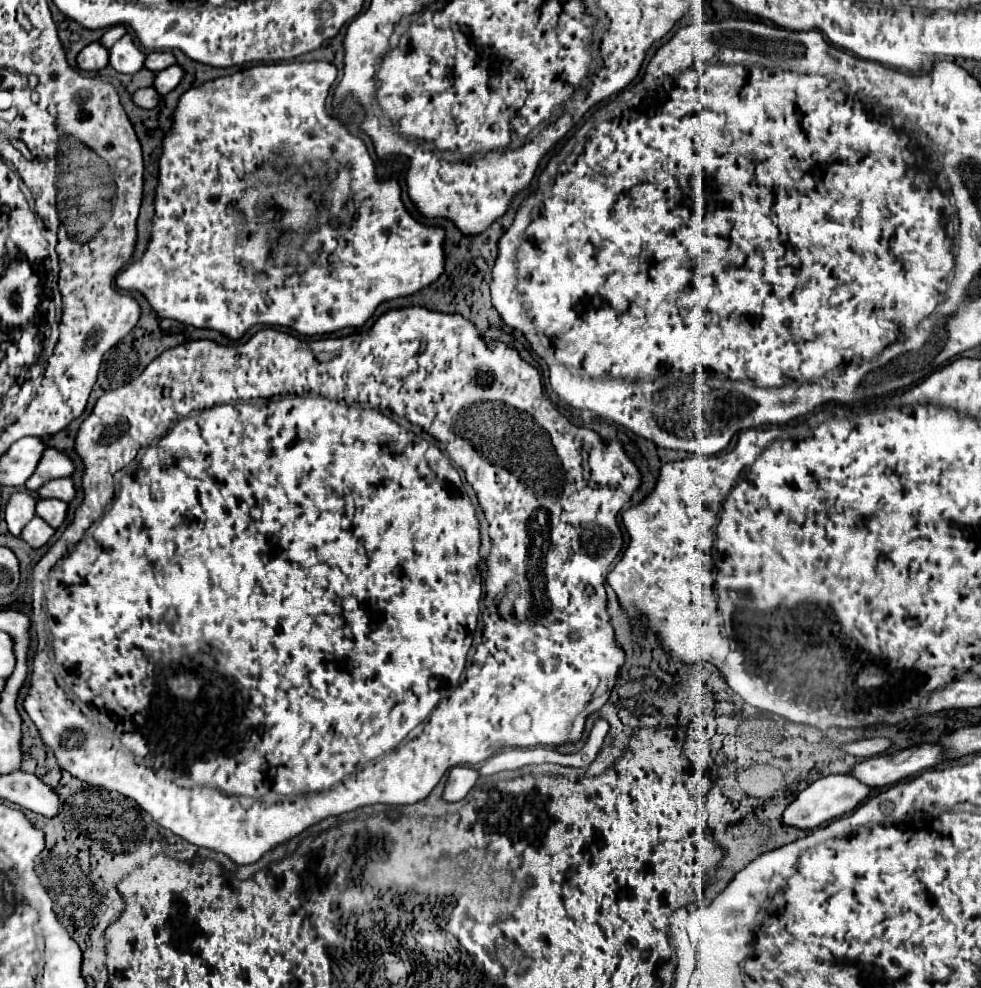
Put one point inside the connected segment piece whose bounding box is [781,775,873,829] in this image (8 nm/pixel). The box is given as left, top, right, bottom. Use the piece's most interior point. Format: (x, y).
(832, 796)

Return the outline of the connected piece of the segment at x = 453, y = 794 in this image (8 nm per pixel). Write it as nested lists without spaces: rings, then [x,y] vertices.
[[[453,767],[451,773],[449,773],[449,779],[447,779],[443,799],[445,801],[463,799],[469,793],[469,789],[475,785],[477,779],[479,779],[477,769],[473,769],[473,767]]]

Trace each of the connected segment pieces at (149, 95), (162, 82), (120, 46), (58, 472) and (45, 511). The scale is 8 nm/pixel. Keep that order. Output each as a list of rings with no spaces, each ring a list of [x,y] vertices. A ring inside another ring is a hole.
[[[145,87],[145,89],[139,89],[133,95],[133,101],[143,109],[155,109],[159,105],[159,101],[161,101],[161,95],[153,87]]]
[[[171,65],[165,71],[157,73],[157,77],[155,77],[155,89],[161,95],[167,95],[169,91],[173,91],[179,85],[179,81],[183,79],[183,75],[185,75],[185,71],[183,71],[181,65]]]
[[[131,35],[121,37],[111,49],[109,49],[109,65],[119,71],[133,75],[143,69],[145,63],[145,53],[133,43]]]
[[[49,447],[45,451],[45,457],[41,457],[41,465],[37,465],[37,473],[33,473],[33,477],[25,483],[25,487],[37,491],[41,485],[45,485],[51,479],[71,477],[73,471],[75,471],[73,461],[65,453]]]
[[[41,499],[37,501],[37,515],[53,525],[53,529],[59,529],[67,517],[67,503],[55,499]]]

